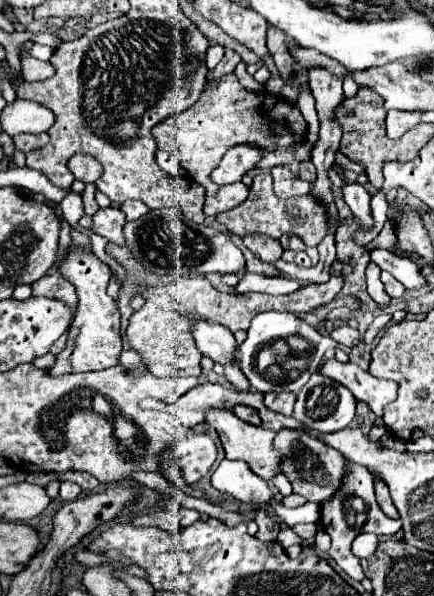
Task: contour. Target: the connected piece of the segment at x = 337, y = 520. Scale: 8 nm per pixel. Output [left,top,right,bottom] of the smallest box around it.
[320,462,402,580]

